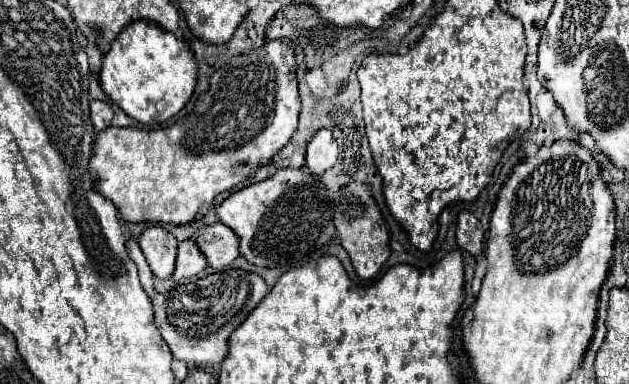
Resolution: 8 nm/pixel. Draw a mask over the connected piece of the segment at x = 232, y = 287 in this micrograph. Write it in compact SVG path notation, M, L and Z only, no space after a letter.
M128 237L126 251L132 261L136 261L142 289L148 293L154 309L154 323L168 343L170 351L176 359L184 361L188 367L196 365L216 365L224 361L228 353L228 337L230 333L248 317L248 313L268 295L268 285L256 273L248 273L242 269L226 269L212 273L204 279L190 281L186 285L178 285L168 293L158 293L150 285L150 269L146 259L140 257L140 247L136 237Z

